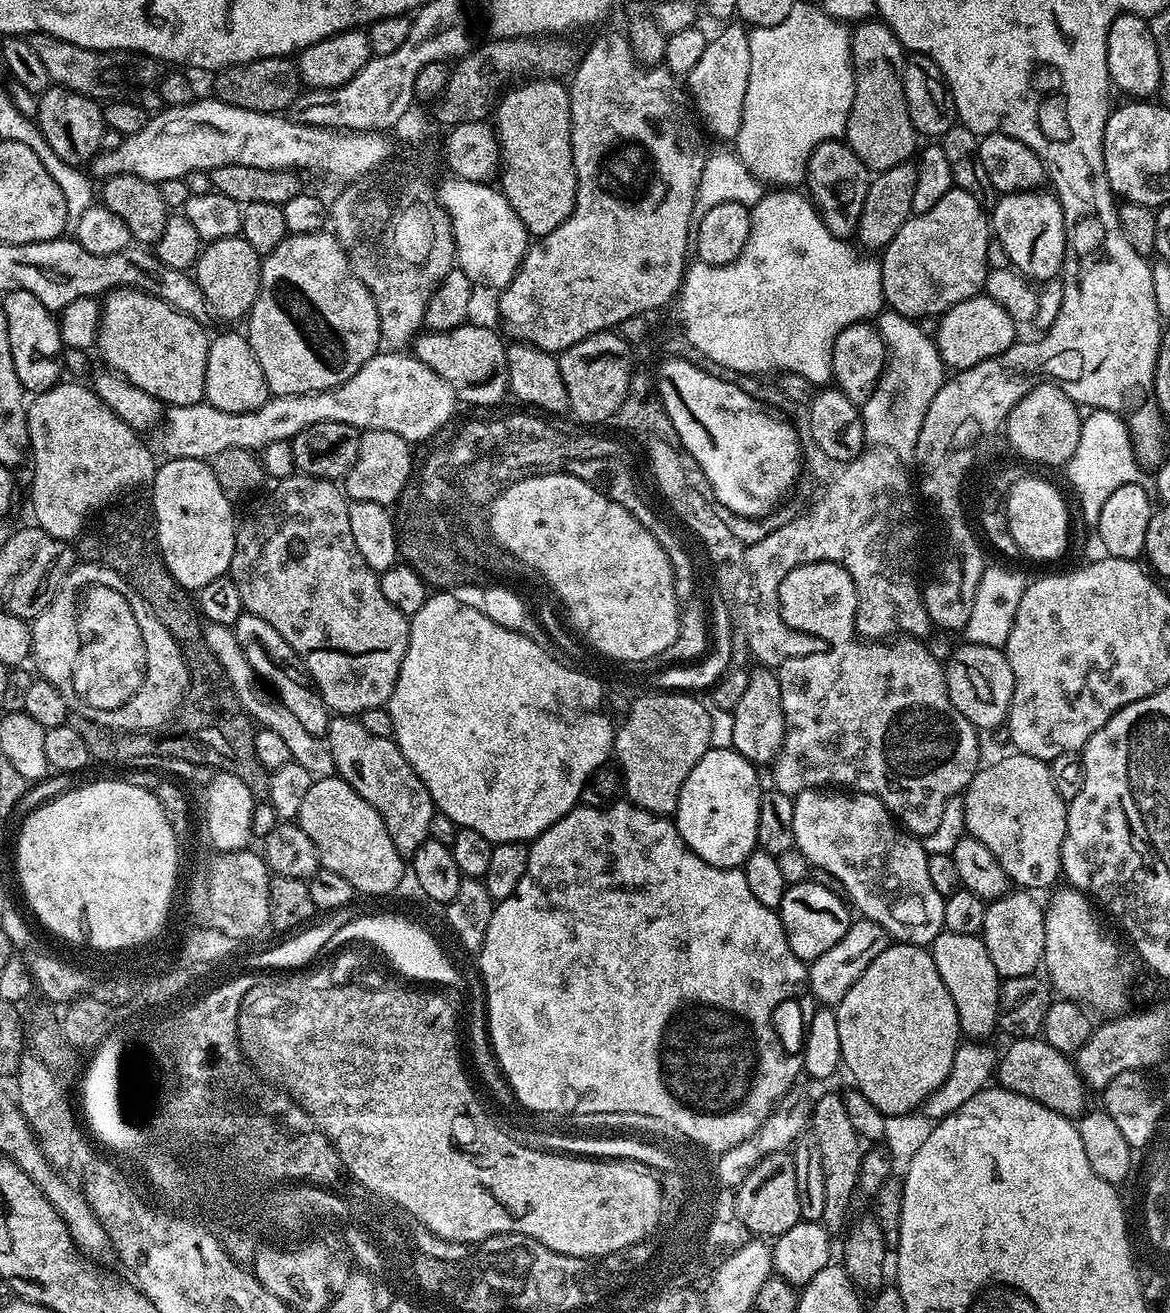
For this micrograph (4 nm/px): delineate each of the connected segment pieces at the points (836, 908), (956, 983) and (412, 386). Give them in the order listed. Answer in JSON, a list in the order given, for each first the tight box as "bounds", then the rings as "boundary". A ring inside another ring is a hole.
[{"bounds":[778,879,853,962],"boundary":[[[811,879],[803,880],[801,884],[789,884],[782,894],[782,902],[778,909],[778,915],[786,942],[790,942],[790,950],[800,960],[811,962],[817,960],[834,942],[846,934],[846,930],[852,925],[853,917],[848,916],[849,905],[835,897],[826,887],[820,886]]]},{"bounds":[930,931,1002,1038],"boundary":[[[942,931],[932,939],[930,951],[942,982],[946,982],[946,990],[950,990],[950,998],[954,998],[961,1033],[968,1038],[988,1038],[984,1036],[996,1032],[998,1028],[1002,978],[994,970],[994,962],[990,962],[983,939]]]},{"bounds":[164,350,458,460],"boundary":[[[400,350],[384,351],[370,357],[362,366],[362,370],[358,370],[358,374],[354,374],[337,388],[310,394],[272,396],[262,406],[249,412],[218,410],[207,402],[186,407],[173,405],[166,414],[168,429],[164,432],[164,448],[168,451],[167,455],[172,458],[202,460],[218,456],[222,451],[231,448],[262,450],[270,442],[291,441],[299,432],[314,426],[315,423],[324,422],[348,423],[359,430],[390,430],[390,434],[398,434],[409,442],[428,442],[441,427],[453,419],[452,411],[455,410],[456,404],[458,405],[458,397],[442,377],[434,374],[434,370],[430,370],[430,366],[416,359],[415,355],[403,356],[405,353]]]}]

